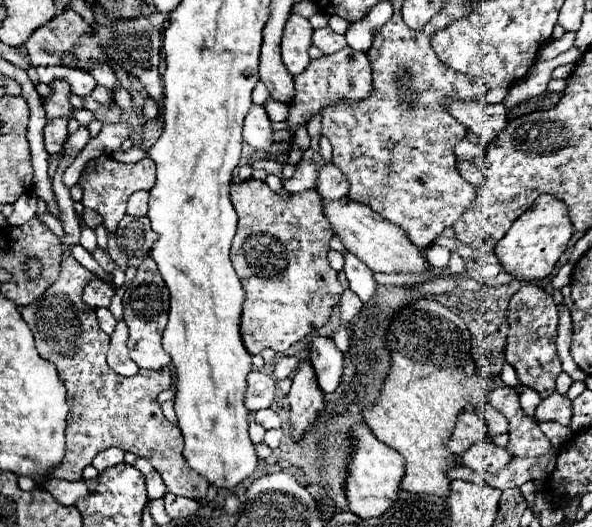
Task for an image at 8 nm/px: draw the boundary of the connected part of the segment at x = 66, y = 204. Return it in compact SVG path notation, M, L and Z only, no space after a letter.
M81 125L73 133L64 147L63 159L53 177L53 193L59 207L59 221L63 225L65 237L61 241L63 259L61 259L61 273L57 281L31 305L21 309L23 321L29 325L37 351L43 359L49 359L59 379L65 383L67 389L67 429L65 429L65 457L61 465L49 471L49 477L65 479L65 481L79 481L81 473L87 465L91 465L93 457L109 447L119 447L137 457L149 459L149 463L161 473L167 491L181 495L181 497L205 497L209 483L197 471L189 469L183 459L183 437L181 429L165 419L161 413L161 405L157 403L157 395L173 385L171 369L139 369L133 377L117 375L105 361L109 337L97 325L95 311L89 309L81 301L81 293L85 281L89 277L95 279L81 263L71 255L71 247L79 243L79 219L73 209L73 201L69 189L63 185L64 170L74 161L78 153L90 140L88 128Z

